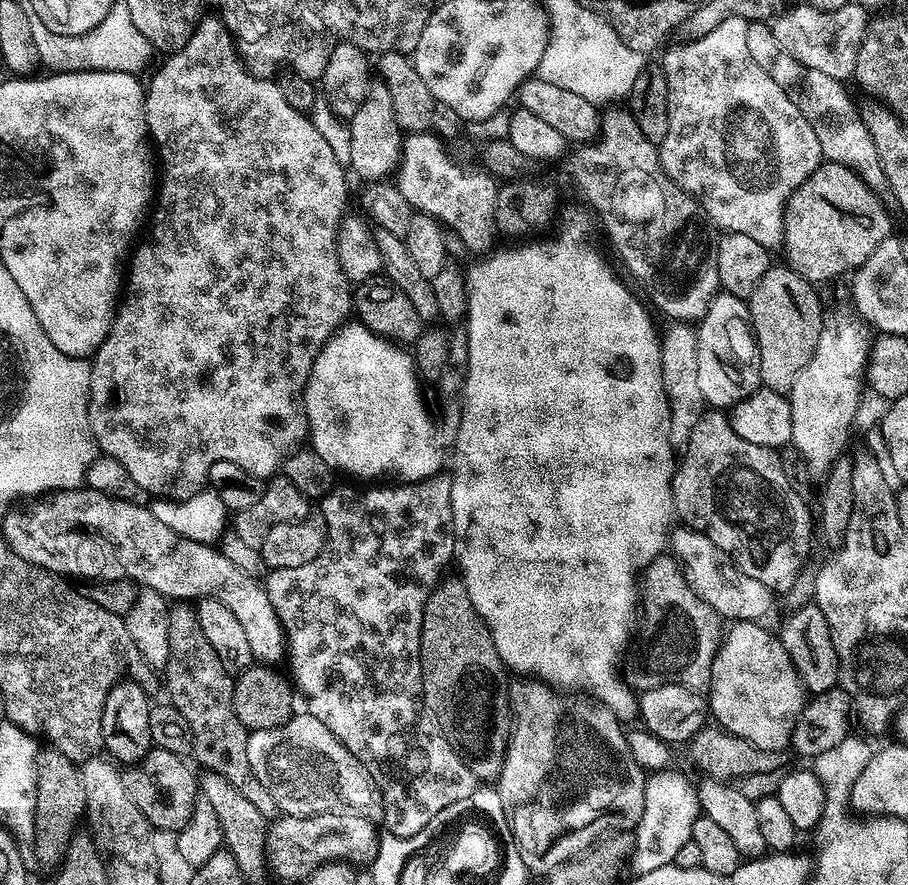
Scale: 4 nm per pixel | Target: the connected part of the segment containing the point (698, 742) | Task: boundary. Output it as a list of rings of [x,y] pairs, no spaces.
[[[719,726],[700,728],[698,734],[694,734],[688,741],[686,751],[692,755],[693,762],[704,771],[703,775],[707,779],[722,782],[738,790],[738,794],[746,794],[746,798],[755,801],[764,796],[777,795],[779,784],[786,773],[783,760],[785,757],[781,753],[758,750],[758,746],[724,731]]]

